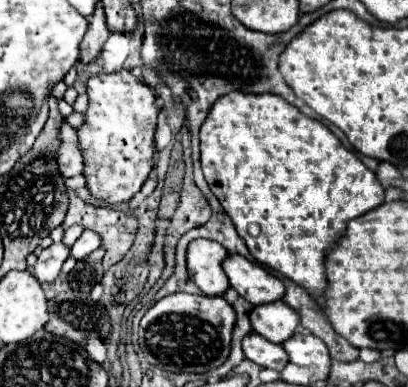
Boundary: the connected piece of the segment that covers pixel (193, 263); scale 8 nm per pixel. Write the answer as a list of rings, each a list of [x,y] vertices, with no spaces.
[[[196,238],[188,244],[186,250],[186,268],[188,278],[204,292],[204,294],[216,294],[220,296],[230,284],[222,270],[222,258],[226,258],[226,248],[222,248],[214,240],[202,240]]]

